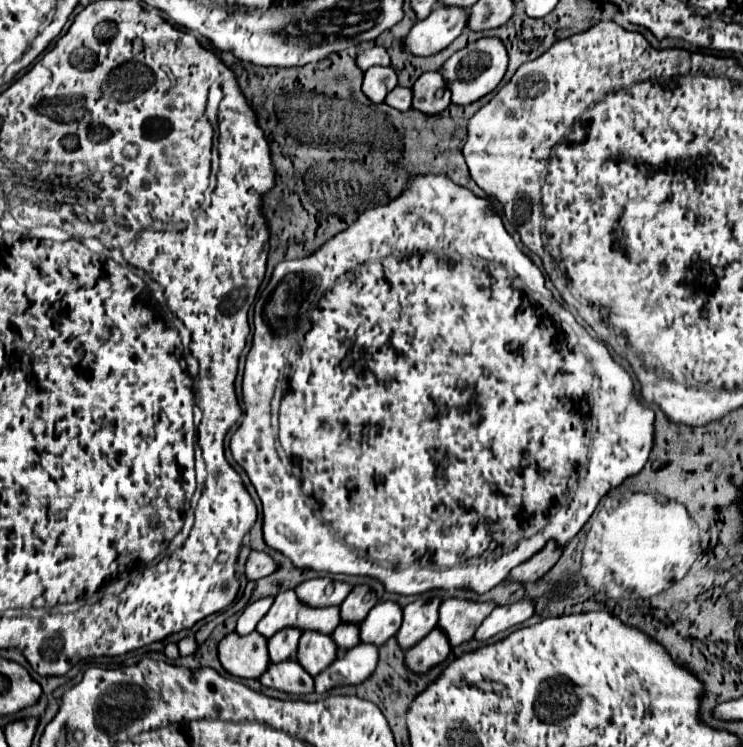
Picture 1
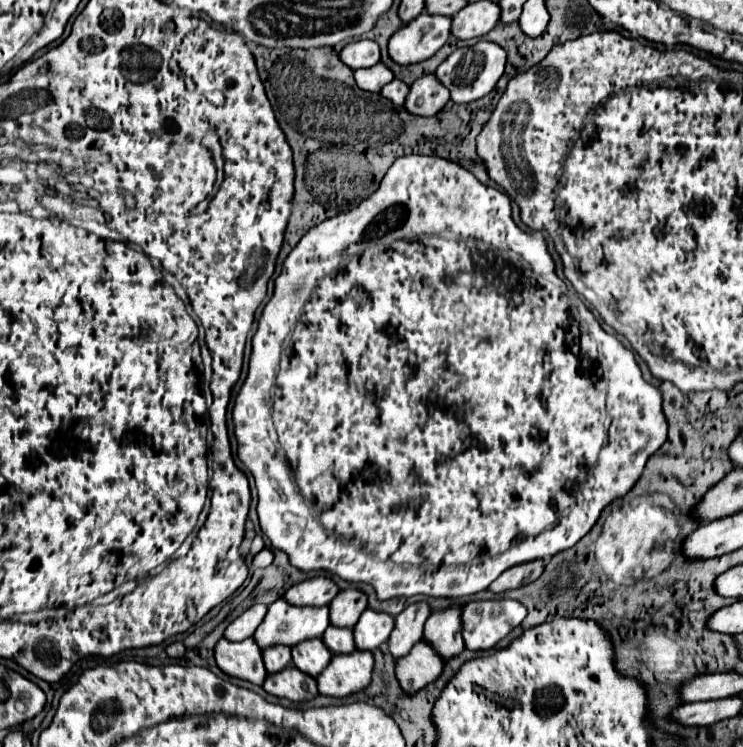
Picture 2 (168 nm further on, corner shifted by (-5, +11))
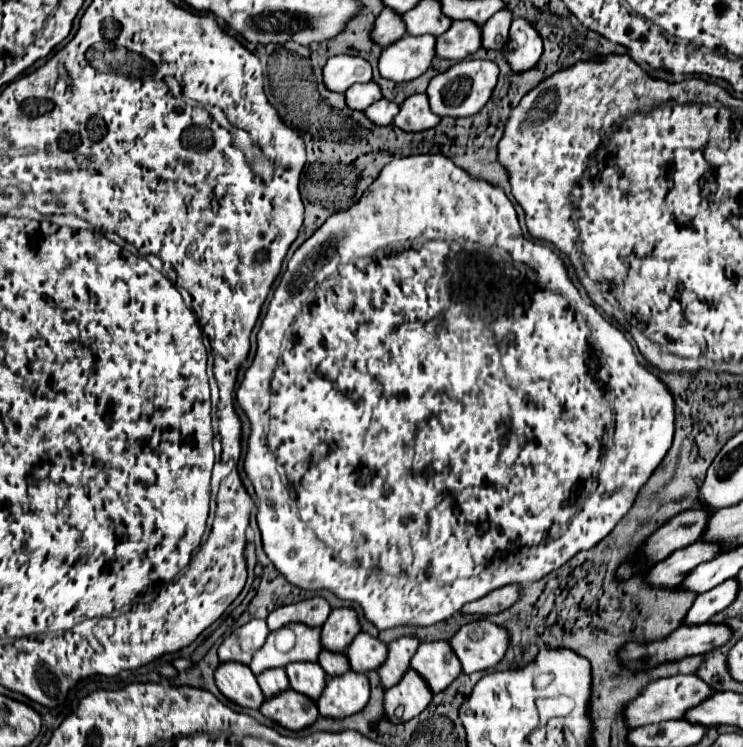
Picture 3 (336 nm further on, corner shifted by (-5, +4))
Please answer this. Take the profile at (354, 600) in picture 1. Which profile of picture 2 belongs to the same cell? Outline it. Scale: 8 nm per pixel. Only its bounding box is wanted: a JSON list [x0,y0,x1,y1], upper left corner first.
[330,589,366,629]

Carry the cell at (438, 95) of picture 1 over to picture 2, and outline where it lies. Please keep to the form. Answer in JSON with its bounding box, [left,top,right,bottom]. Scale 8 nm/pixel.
[404,75,450,117]

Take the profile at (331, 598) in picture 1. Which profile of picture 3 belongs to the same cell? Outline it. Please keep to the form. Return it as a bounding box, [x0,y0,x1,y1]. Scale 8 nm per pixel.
[268,596,330,630]

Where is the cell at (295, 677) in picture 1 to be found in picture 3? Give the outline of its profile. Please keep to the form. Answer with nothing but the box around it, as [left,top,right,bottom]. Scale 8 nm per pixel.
[260,688,318,730]

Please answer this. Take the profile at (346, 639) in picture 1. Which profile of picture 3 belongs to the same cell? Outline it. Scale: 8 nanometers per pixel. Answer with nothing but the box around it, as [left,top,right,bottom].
[318,650,350,674]

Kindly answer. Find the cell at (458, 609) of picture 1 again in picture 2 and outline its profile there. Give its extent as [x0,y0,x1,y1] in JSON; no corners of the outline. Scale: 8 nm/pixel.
[424,607,464,661]

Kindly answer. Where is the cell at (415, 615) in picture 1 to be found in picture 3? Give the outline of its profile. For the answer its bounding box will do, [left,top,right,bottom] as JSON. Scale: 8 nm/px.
[378,636,420,688]

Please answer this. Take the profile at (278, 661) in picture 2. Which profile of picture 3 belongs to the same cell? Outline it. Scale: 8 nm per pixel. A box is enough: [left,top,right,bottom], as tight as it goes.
[258,668,290,698]

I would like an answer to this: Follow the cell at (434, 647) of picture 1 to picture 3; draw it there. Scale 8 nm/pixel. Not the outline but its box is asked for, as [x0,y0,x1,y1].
[384,668,432,722]

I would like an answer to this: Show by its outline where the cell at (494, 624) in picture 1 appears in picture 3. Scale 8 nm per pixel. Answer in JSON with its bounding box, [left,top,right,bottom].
[450,620,508,674]

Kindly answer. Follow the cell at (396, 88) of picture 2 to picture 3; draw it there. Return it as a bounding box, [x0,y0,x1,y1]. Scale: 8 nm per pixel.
[366,98,400,126]

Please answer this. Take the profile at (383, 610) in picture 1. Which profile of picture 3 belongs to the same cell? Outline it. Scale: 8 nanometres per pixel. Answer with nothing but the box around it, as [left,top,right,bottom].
[346,632,386,674]

